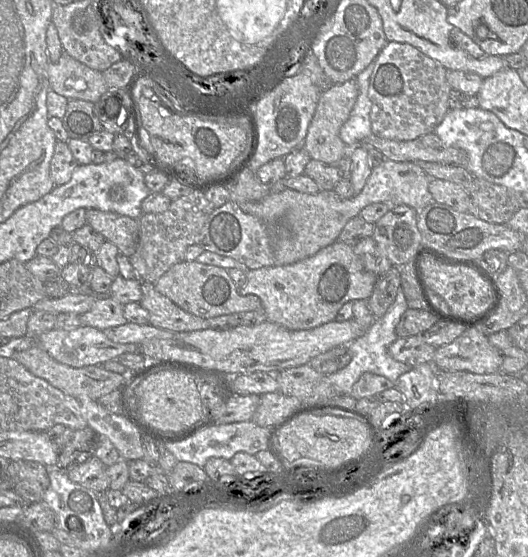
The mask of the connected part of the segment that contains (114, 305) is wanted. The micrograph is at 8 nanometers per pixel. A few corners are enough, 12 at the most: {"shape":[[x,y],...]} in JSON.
{"shape":[[96,296],[80,315],[81,325],[99,330],[123,325],[123,305]]}

